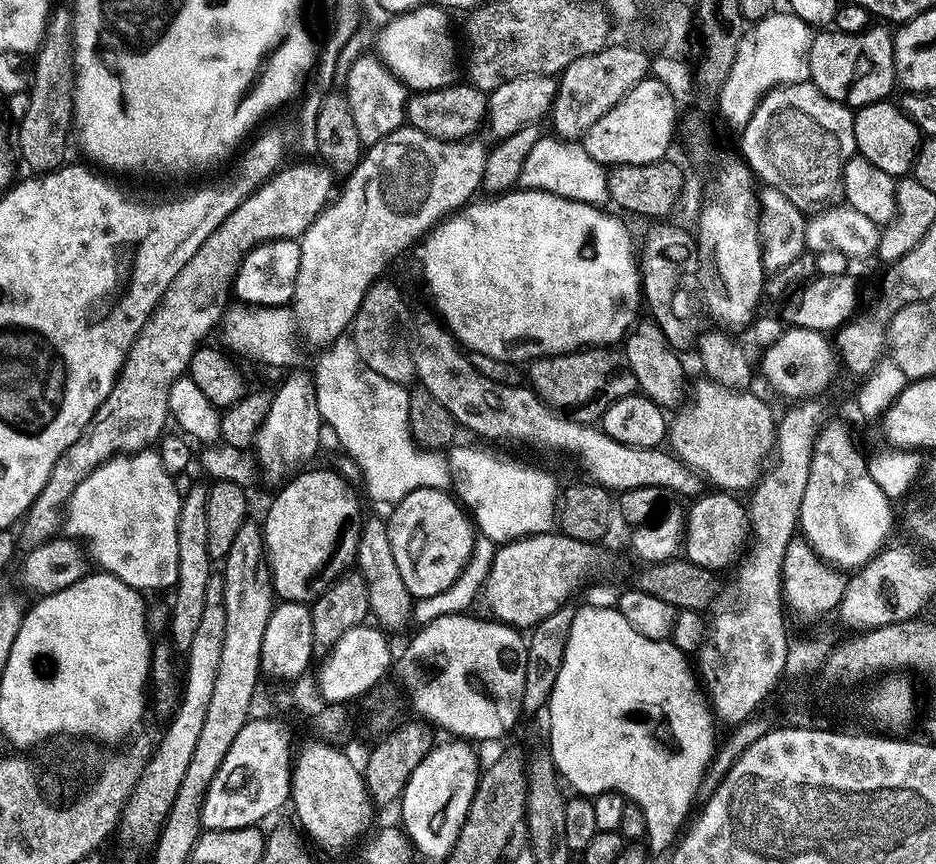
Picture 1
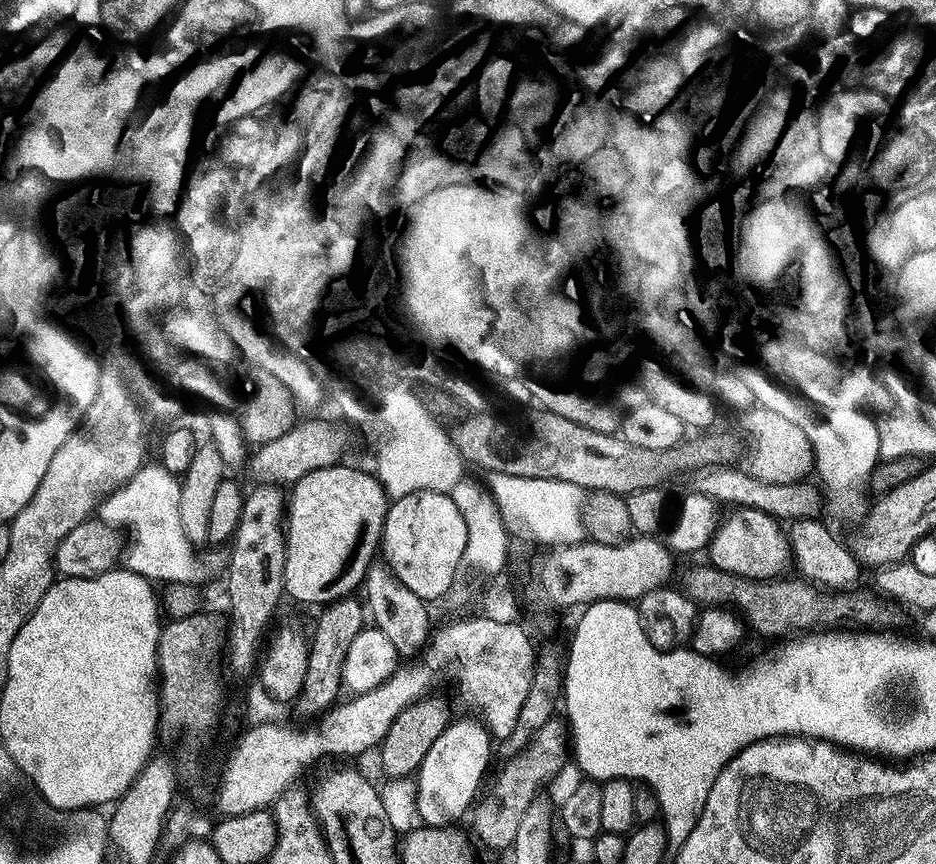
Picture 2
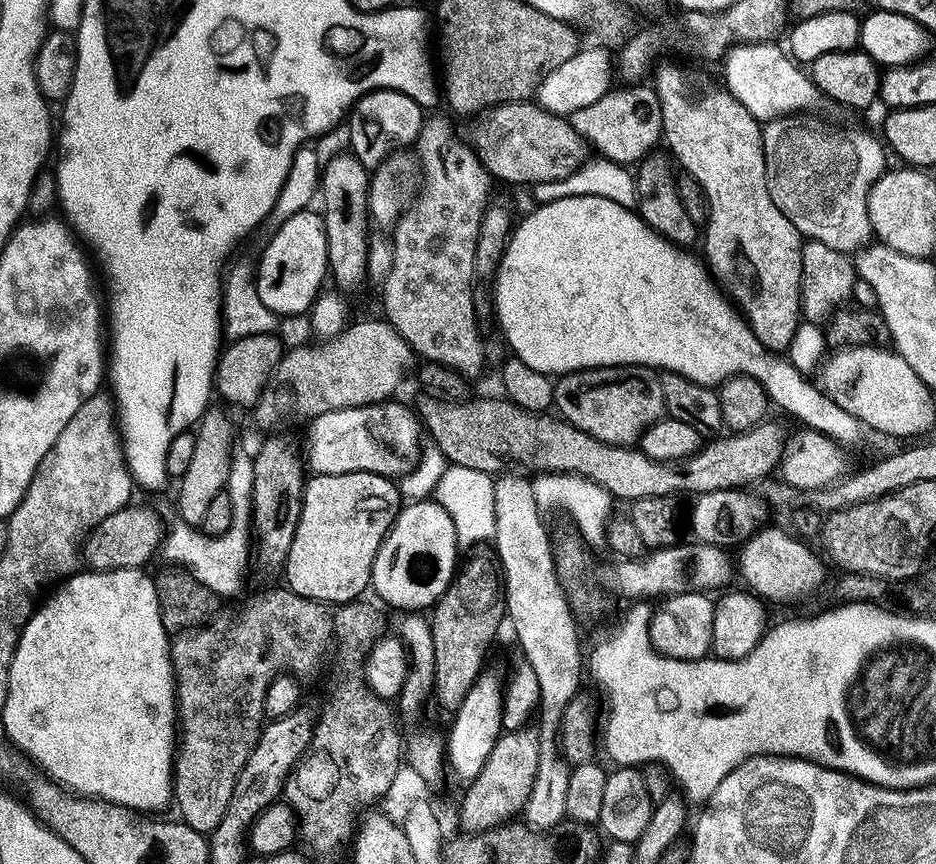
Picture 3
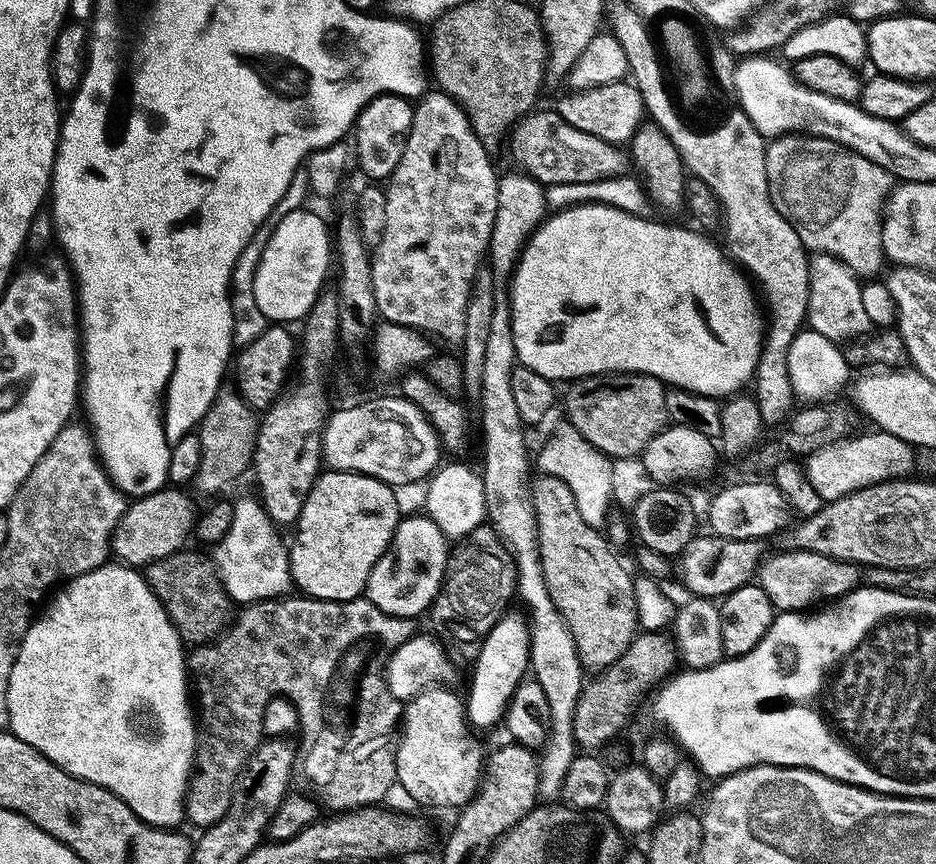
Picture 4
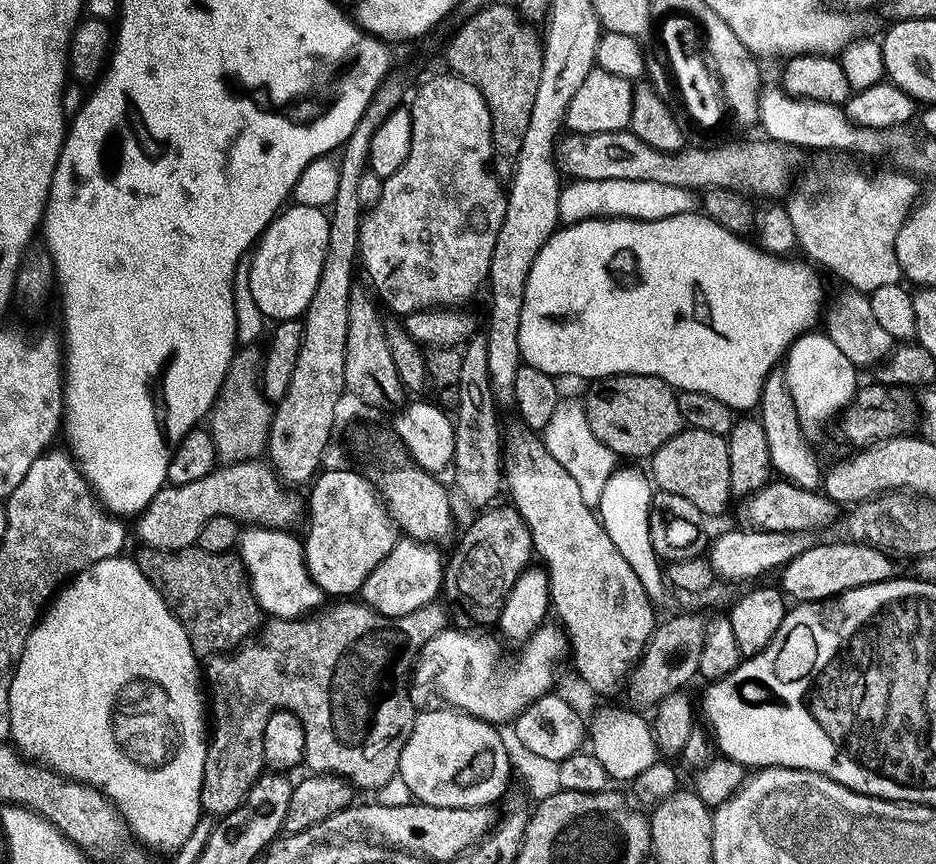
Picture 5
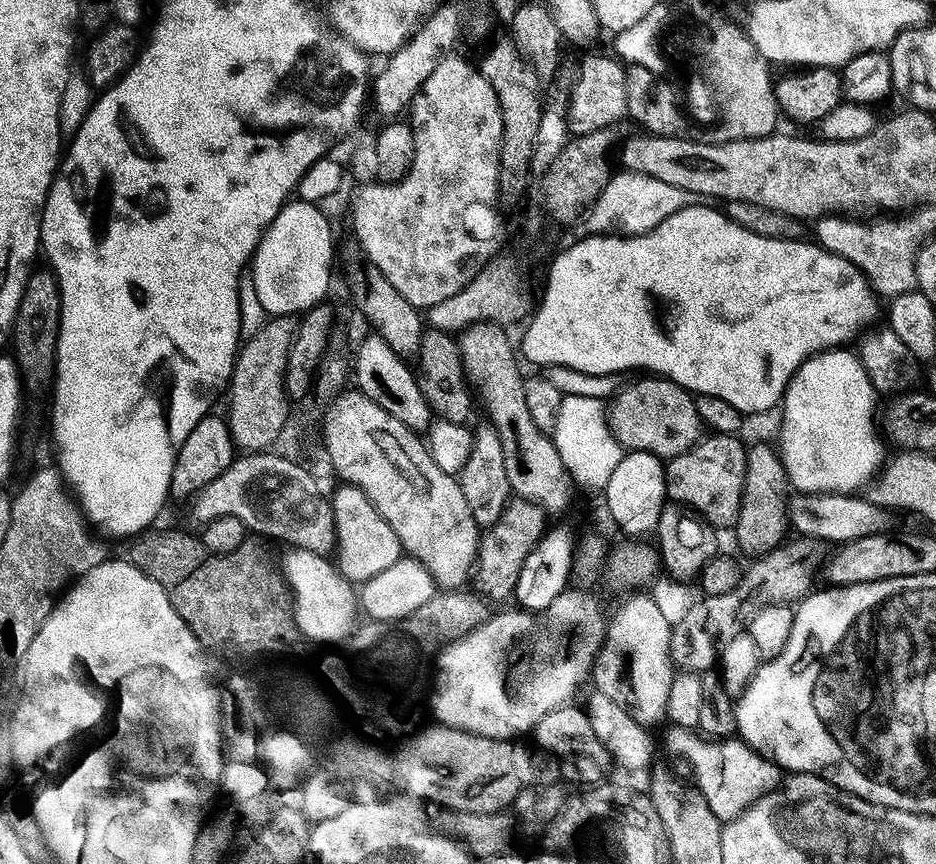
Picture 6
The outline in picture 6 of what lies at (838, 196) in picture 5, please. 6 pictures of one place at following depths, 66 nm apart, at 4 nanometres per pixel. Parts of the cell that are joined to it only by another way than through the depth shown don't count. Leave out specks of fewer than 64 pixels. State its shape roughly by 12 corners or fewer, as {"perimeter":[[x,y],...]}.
{"perimeter":[[821,216],[814,240],[853,264],[877,297],[917,291],[904,218]]}

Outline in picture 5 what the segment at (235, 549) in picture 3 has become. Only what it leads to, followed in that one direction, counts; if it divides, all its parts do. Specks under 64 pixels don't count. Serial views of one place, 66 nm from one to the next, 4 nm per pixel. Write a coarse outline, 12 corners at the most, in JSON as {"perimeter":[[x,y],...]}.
{"perimeter":[[260,525],[238,556],[261,611],[301,619],[323,605],[303,541]]}

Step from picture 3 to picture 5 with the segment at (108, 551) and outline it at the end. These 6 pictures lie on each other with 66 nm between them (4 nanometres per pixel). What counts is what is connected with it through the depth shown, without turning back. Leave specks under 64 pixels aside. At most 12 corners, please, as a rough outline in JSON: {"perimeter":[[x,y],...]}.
{"perimeter":[[263,459],[161,488],[145,548],[193,547],[210,518],[292,530],[305,497]]}

